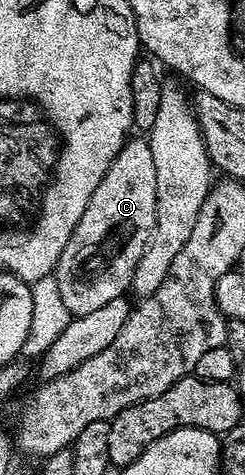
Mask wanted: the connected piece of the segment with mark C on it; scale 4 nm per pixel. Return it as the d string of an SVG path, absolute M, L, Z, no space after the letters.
M132 137L125 142L106 177L98 181L86 213L82 213L60 254L54 274L62 302L74 317L94 313L94 309L102 309L102 305L121 298L131 288L138 257L142 257L142 249L150 241L156 216L158 177L154 177L154 153L150 153L147 138L136 138L140 139Z

